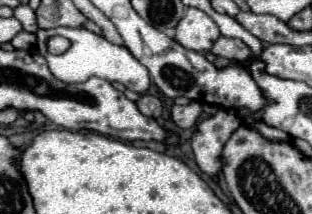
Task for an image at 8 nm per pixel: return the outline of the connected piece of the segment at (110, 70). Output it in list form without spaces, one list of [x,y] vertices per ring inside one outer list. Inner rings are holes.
[[[51,28],[51,30],[39,30],[37,32],[37,50],[41,52],[41,56],[47,60],[49,70],[55,78],[59,78],[61,82],[85,82],[91,76],[99,76],[105,78],[109,82],[121,82],[123,86],[143,94],[149,88],[149,72],[147,68],[133,58],[133,54],[125,48],[125,46],[117,46],[111,44],[109,40],[105,40],[103,36],[97,36],[85,28]],[[49,36],[65,36],[71,40],[71,48],[61,54],[61,56],[53,56],[47,52],[47,38]]]

